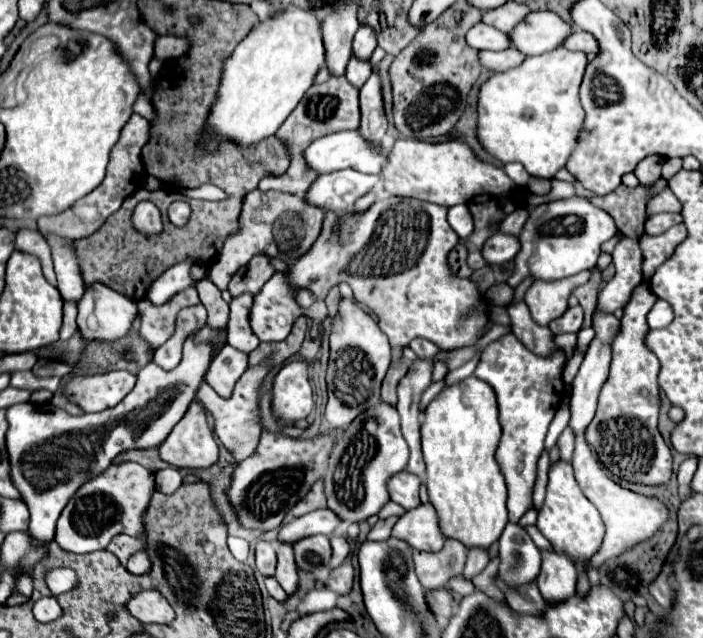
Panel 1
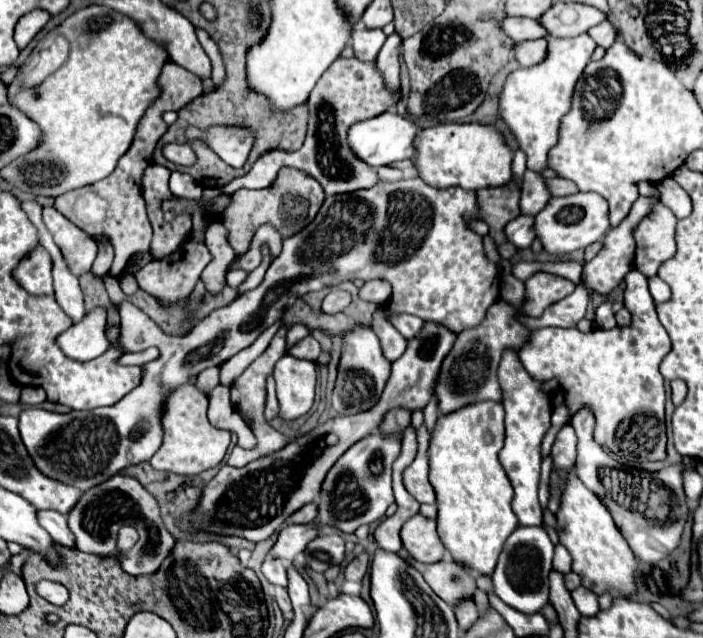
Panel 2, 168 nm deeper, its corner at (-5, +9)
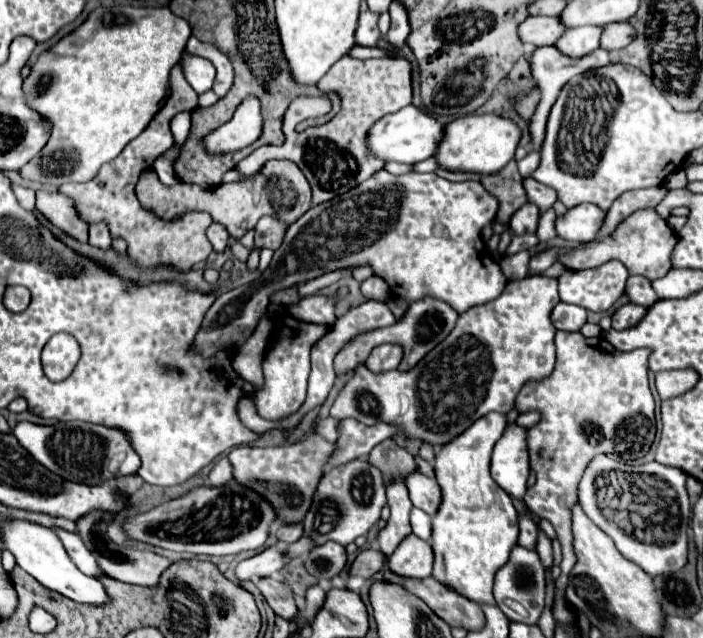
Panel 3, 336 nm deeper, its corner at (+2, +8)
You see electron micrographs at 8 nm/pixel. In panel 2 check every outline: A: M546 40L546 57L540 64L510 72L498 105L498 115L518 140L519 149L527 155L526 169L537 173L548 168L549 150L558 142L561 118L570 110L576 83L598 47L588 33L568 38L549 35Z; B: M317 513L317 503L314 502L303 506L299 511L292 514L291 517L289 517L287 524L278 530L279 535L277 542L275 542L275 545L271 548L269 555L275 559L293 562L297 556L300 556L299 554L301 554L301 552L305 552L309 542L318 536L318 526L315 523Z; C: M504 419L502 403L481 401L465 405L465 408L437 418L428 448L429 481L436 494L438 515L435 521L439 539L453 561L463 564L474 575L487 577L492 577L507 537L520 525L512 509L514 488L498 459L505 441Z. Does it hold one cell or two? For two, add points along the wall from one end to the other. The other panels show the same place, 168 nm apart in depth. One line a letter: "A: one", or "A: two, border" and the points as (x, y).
A: one
B: two, border (314, 522), (304, 524), (287, 523)
C: one

